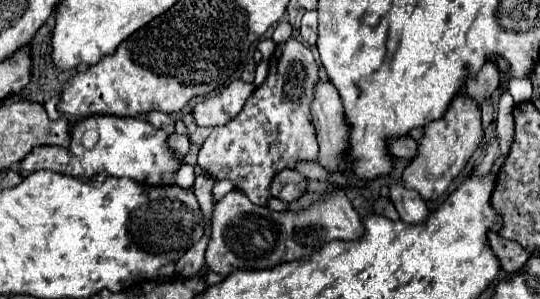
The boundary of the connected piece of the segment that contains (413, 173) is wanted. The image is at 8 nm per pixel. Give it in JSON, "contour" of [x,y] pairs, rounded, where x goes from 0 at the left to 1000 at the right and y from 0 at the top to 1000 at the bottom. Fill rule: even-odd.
{"contour":[[[850,308],[835,334],[824,388],[783,428],[783,462],[776,475],[772,522],[746,569],[750,622],[772,635],[783,669],[802,669],[809,649],[820,649],[872,528],[876,502],[891,475],[891,455],[891,361],[887,348],[880,348],[880,334],[869,334],[869,321]]]}

